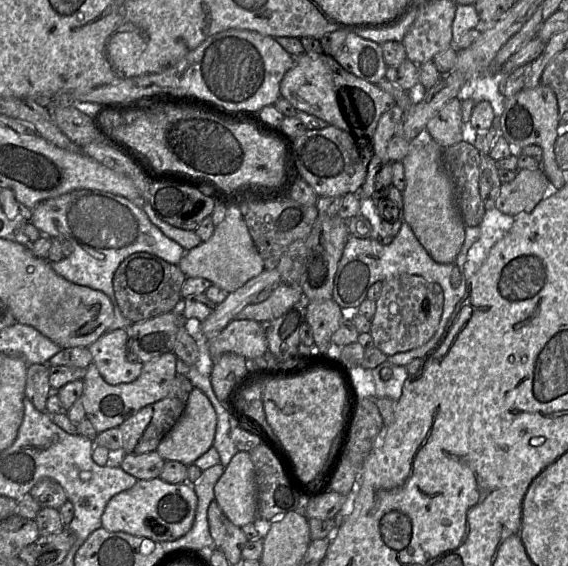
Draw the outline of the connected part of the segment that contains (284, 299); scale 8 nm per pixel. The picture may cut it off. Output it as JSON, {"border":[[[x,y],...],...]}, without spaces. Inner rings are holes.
{"border":[[[280,284],[265,301],[259,304],[248,304],[236,314],[235,319],[254,320],[259,323],[273,320],[302,300],[304,297],[299,284]]]}

